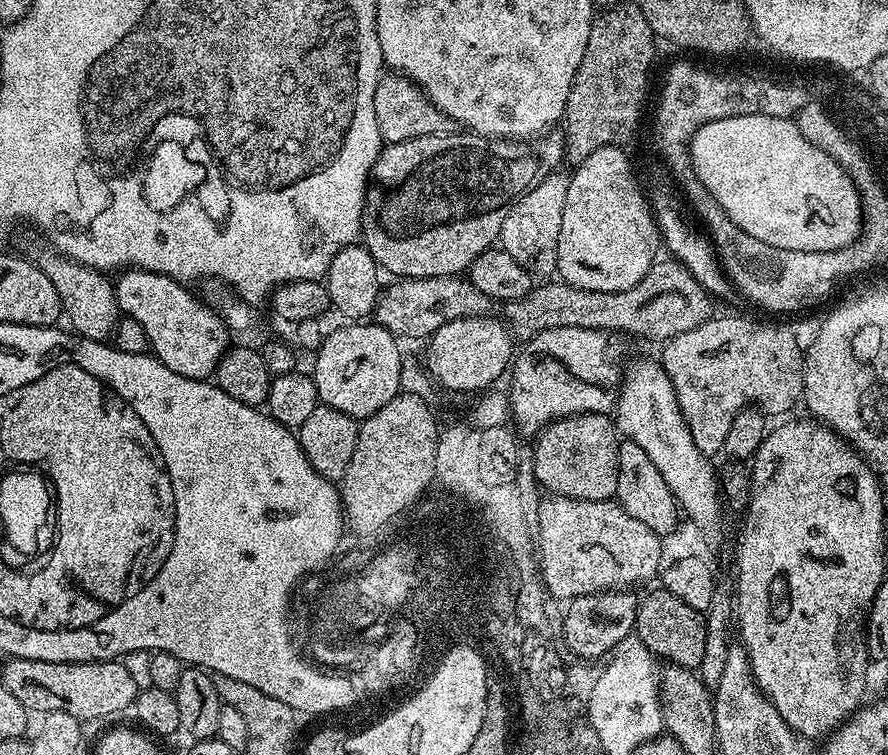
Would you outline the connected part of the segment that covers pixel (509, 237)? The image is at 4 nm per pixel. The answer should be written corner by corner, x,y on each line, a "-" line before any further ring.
563,171
551,172
538,186
520,197
502,216
499,243
530,274
548,278
556,272
558,234
562,234
562,210
566,206
568,176

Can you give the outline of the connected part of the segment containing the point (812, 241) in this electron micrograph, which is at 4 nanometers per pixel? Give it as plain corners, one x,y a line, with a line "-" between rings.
748,110
702,126
690,145
692,172
700,186
716,199
718,206
739,228
753,238
799,252
833,252
859,240
864,214
861,197
842,166
803,136
795,119
787,116
761,116

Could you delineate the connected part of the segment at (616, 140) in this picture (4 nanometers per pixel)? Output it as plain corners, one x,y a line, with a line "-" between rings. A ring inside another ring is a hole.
636,4
608,8
592,21
582,66
574,74
570,98
562,121
563,155
572,166
581,164
594,150
611,144
620,146
640,124
644,99
648,96
648,75
656,56
657,37
648,24
648,16

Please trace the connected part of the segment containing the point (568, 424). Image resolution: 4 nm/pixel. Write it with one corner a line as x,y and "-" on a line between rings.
583,412
577,416
563,416
549,424
535,437
536,453
532,456
532,472
536,475
535,483
545,493
554,496
586,496
611,500
615,497
618,486
618,450
620,440
618,429
607,415
598,412

